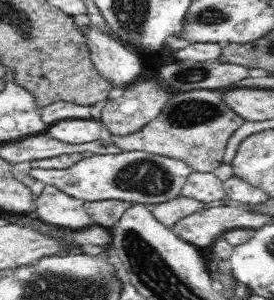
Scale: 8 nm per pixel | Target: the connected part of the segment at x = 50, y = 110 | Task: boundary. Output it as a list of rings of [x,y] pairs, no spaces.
[[[56,101],[55,103],[43,106],[39,113],[43,123],[51,126],[63,120],[89,119],[95,117],[101,120],[105,102],[98,102],[94,107],[75,105],[66,101]]]

